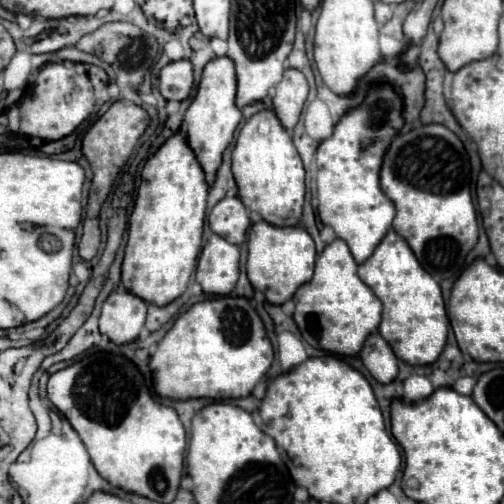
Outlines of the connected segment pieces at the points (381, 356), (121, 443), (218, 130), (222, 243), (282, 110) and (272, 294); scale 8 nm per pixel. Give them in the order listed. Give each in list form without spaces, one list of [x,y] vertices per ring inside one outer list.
[[[378,332],[368,336],[368,340],[364,342],[364,346],[360,350],[360,358],[362,358],[366,370],[380,384],[392,382],[398,374],[398,360],[396,360],[392,348],[386,344],[386,340]]]
[[[92,348],[78,362],[50,376],[48,398],[80,434],[96,470],[110,484],[158,502],[172,502],[176,498],[184,468],[186,430],[178,418],[178,412],[172,406],[158,404],[152,398],[142,372],[136,368],[132,360],[128,360],[122,354],[110,354]]]
[[[228,56],[212,58],[202,70],[198,92],[196,92],[196,96],[194,96],[194,100],[188,106],[186,116],[184,116],[188,142],[190,142],[196,158],[200,160],[210,186],[212,186],[216,170],[222,162],[222,152],[230,144],[234,130],[242,118],[240,108],[236,104],[236,86],[238,86],[238,80],[236,80],[236,68],[234,68],[232,60]]]
[[[212,234],[202,248],[196,280],[208,294],[230,294],[238,280],[240,250],[226,238]]]
[[[288,68],[284,72],[284,78],[274,86],[272,92],[276,116],[280,118],[286,130],[292,130],[298,124],[306,98],[308,98],[306,76],[296,68]]]
[[[264,220],[252,224],[248,234],[248,278],[252,286],[264,292],[270,304],[282,304],[312,278],[316,262],[316,246],[302,226],[274,226]]]

